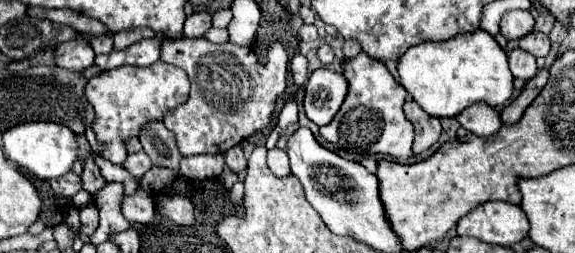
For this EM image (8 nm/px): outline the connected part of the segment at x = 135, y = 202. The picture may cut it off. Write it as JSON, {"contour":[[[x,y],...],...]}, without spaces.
{"contour":[[[138,189],[122,199],[122,215],[130,223],[152,223],[154,199],[150,195],[142,195],[142,189]]]}

